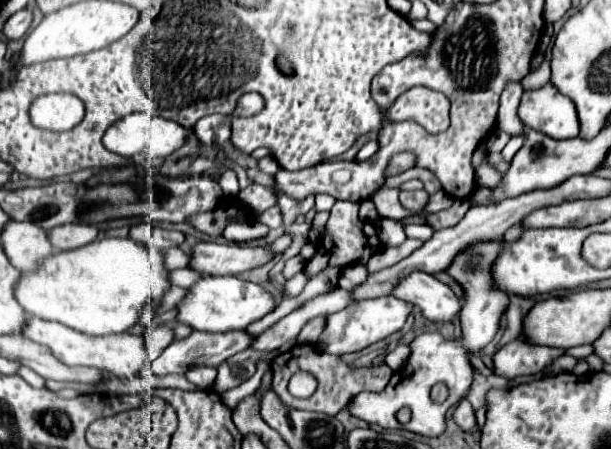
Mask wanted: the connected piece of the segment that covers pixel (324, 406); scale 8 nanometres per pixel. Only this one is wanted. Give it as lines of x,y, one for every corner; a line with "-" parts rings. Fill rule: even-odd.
296,346
296,348
276,356
272,360
272,372
274,372
272,388
276,390
276,394
278,394
278,398
282,400
284,406
290,406
290,408
296,408
296,410
322,412
322,414
328,414
328,416
336,416
360,392
382,392
382,388
386,388
386,384
392,378
392,370
386,364
382,364
380,368
356,368
356,370
352,370
344,362
340,362
338,356
318,354
318,350
314,346
-
300,370
310,372
318,380
316,392
310,398
306,398
306,400
290,396
290,392
286,388
288,380
292,378
292,374
296,374

